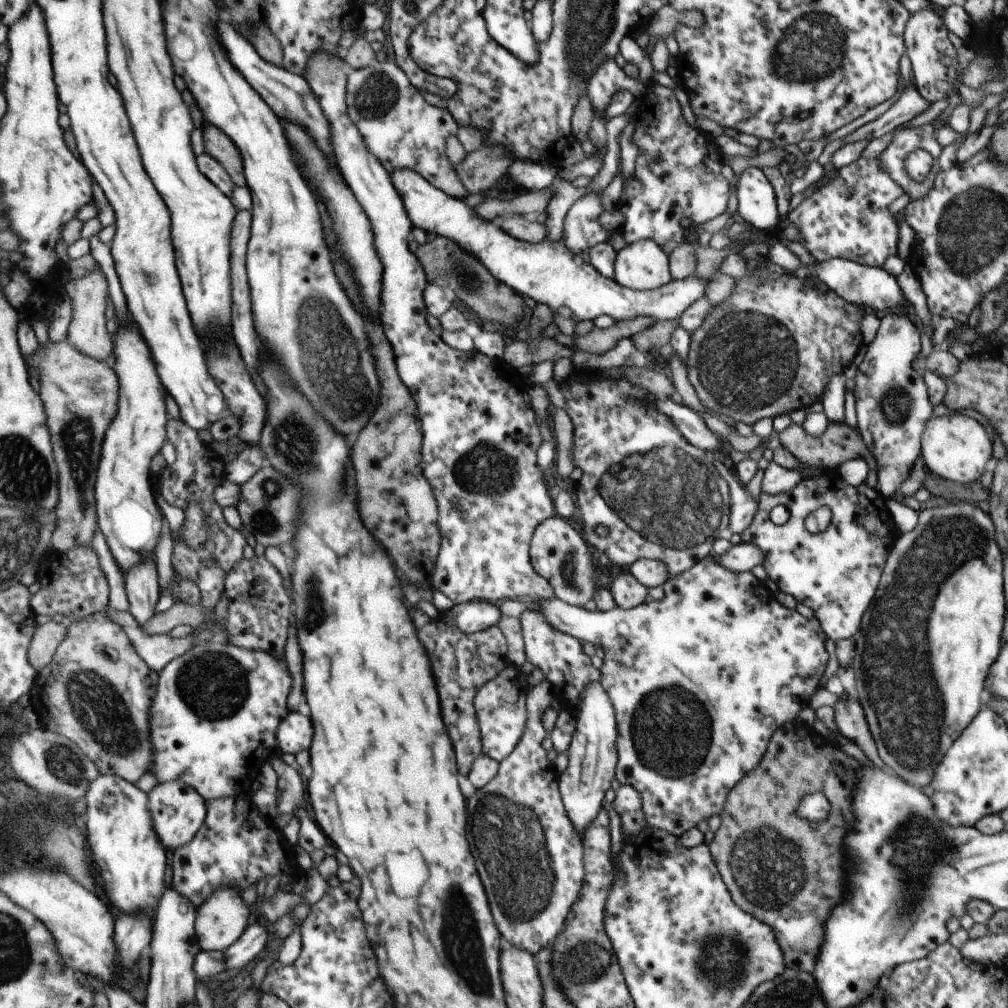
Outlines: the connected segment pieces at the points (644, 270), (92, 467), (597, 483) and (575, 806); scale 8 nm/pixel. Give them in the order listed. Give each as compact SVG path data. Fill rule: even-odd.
M655 240L627 244L617 252L613 280L637 292L667 286L673 280L669 272L669 256Z
M69 340L41 346L31 358L27 358L27 362L31 362L29 366L41 376L41 396L45 396L45 408L49 408L49 430L53 428L53 446L61 468L61 504L57 508L59 528L53 536L53 544L61 552L93 546L95 536L101 530L97 478L105 436L119 410L121 378L113 368L107 368L105 362L79 352Z
M577 370L571 372L569 378L557 382L563 390L565 412L573 424L573 444L571 456L573 466L581 470L581 480L573 488L573 500L577 504L577 514L581 518L581 526L585 532L585 540L589 540L595 552L603 552L609 558L609 566L621 566L627 570L637 560L659 560L665 564L669 578L687 572L699 560L707 558L713 550L713 542L717 538L731 538L729 532L729 506L731 494L729 484L719 476L713 466L715 456L711 452L703 452L685 440L677 430L675 422L661 414L657 408L647 404L645 400L653 400L645 388L629 384L623 376L607 378L597 370ZM695 460L705 460L701 466ZM605 526L609 530L607 536L597 536L595 528Z
M601 682L587 684L581 692L581 706L575 718L575 730L571 736L571 744L567 748L567 768L561 774L561 796L565 796L565 812L573 816L573 824L577 824L579 838L589 832L595 824L601 808L603 794L607 792L613 780L613 768L617 768L619 752L617 752L617 738L619 728L615 728L615 708L613 700L605 692Z

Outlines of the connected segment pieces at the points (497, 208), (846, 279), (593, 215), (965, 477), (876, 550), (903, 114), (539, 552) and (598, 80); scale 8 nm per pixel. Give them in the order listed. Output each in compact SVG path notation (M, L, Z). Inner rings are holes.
M549 186L547 190L541 190L541 192L527 192L527 194L521 194L521 196L515 196L513 200L491 200L491 198L485 198L477 208L473 208L477 212L479 218L483 220L489 220L489 222L495 222L495 224L501 224L501 218L505 216L511 216L511 214L527 214L527 212L545 212L547 208L547 202L553 194L553 188Z
M827 260L817 264L815 268L803 268L799 272L803 278L811 278L815 282L821 282L829 288L829 292L835 292L837 296L841 296L845 302L849 304L857 304L863 310L883 310L883 308L895 308L897 304L903 304L903 296L901 290L895 282L893 276L889 276L885 270L881 268L869 268L869 266L861 266L857 262L851 260Z
M591 192L583 198L579 198L567 212L565 222L563 222L563 238L561 242L565 244L565 248L569 248L573 254L585 258L587 252L609 240L607 230L603 230L597 222L599 214L603 212L601 204L599 204L599 196L601 192Z
M963 412L945 414L929 420L921 436L921 458L927 474L953 480L957 484L977 484L977 478L983 474L987 460L991 458L991 442L985 430Z
M823 468L819 474L803 478L791 492L777 494L777 496L759 494L757 512L755 512L749 528L741 532L741 542L755 544L763 552L765 560L761 566L765 568L767 578L777 584L779 592L785 592L785 594L793 596L797 600L797 604L811 608L813 616L821 624L821 630L833 642L847 640L847 638L851 640L857 634L859 624L861 624L861 616L863 616L865 608L869 606L869 602L873 600L875 590L879 586L879 580L883 574L881 568L883 568L883 564L887 564L887 544L891 546L893 534L897 534L897 524L893 520L889 520L893 516L883 518L881 514L891 514L891 512L887 508L887 498L883 494L879 494L879 490L869 488L867 484L861 484L855 488L855 486L847 484L837 470ZM777 504L781 504L789 512L789 520L781 526L775 526L769 520L769 512ZM817 508L829 510L831 524L823 532L811 534L809 530L805 530L805 518L811 512L815 512Z
M901 56L901 80L903 80L903 92L901 96L887 108L887 112L883 112L877 120L853 130L851 134L847 134L841 146L863 140L863 144L869 144L873 138L879 138L887 132L893 132L895 128L903 126L905 122L909 122L911 118L919 116L921 112L925 112L929 108L929 102L919 94L915 82L913 82L913 74L911 74L911 60L905 56Z
M551 516L537 528L537 536L533 536L533 568L553 584L553 592L559 600L583 608L589 600L593 600L599 588L607 588L607 578L593 570L591 552L585 540L575 532L567 520L559 516Z
M607 60L591 76L589 88L585 94L593 106L593 114L597 114L601 120L615 92L631 92L635 96L643 96L643 84L639 80L627 78L613 60Z

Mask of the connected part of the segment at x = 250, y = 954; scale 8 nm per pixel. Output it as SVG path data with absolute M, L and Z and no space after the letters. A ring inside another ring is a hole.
M261 922L251 924L247 928L247 932L241 936L241 940L227 950L227 966L229 966L229 970L243 968L249 962L253 962L257 958L257 954L263 952L267 942L269 942L267 928Z

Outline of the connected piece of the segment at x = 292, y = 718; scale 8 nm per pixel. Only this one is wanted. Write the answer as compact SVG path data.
M291 712L277 730L279 750L283 754L299 754L301 750L313 748L313 722L305 714Z

